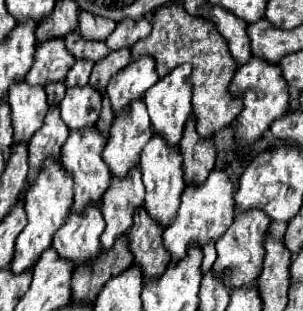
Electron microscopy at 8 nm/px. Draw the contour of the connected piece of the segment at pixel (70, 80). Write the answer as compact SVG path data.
M76 61L76 65L72 67L72 71L66 77L66 87L76 87L76 85L88 85L88 77L92 71L92 63L90 61Z

